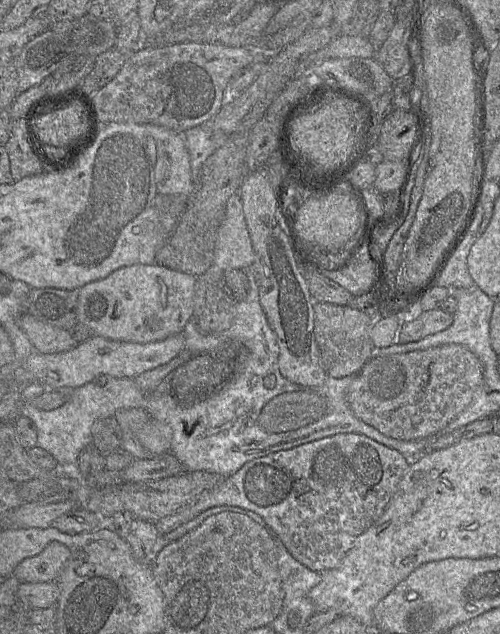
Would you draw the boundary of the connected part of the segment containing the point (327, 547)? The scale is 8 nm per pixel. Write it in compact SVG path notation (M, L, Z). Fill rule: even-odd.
M335 434L251 460L237 472L226 476L221 485L202 492L193 501L154 524L158 532L165 535L209 508L238 506L263 517L297 561L310 570L324 571L337 567L358 536L382 516L409 466L400 452L364 434Z

